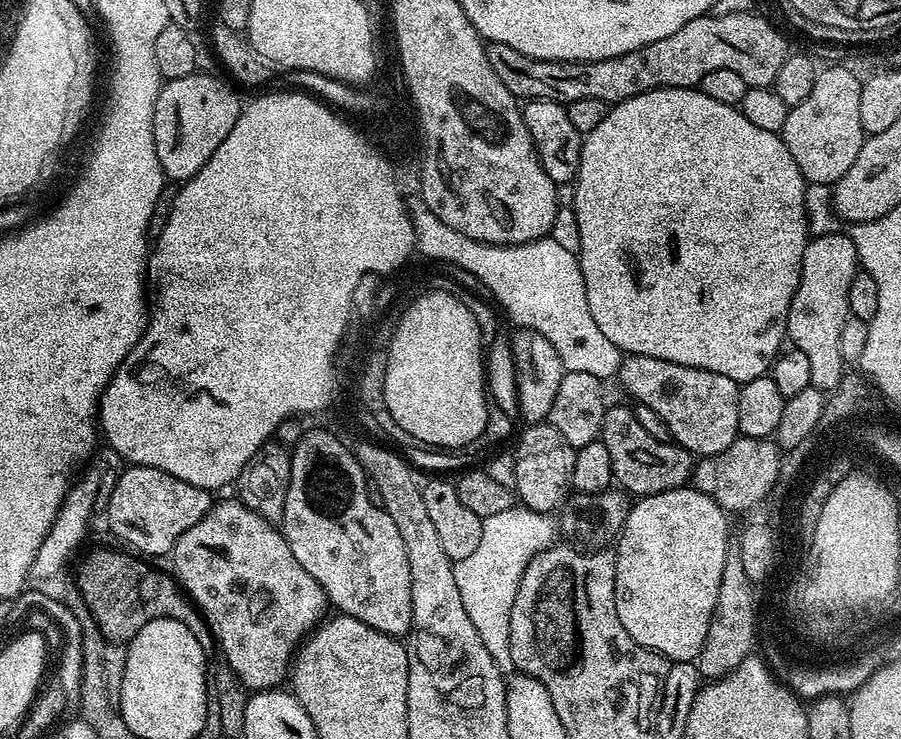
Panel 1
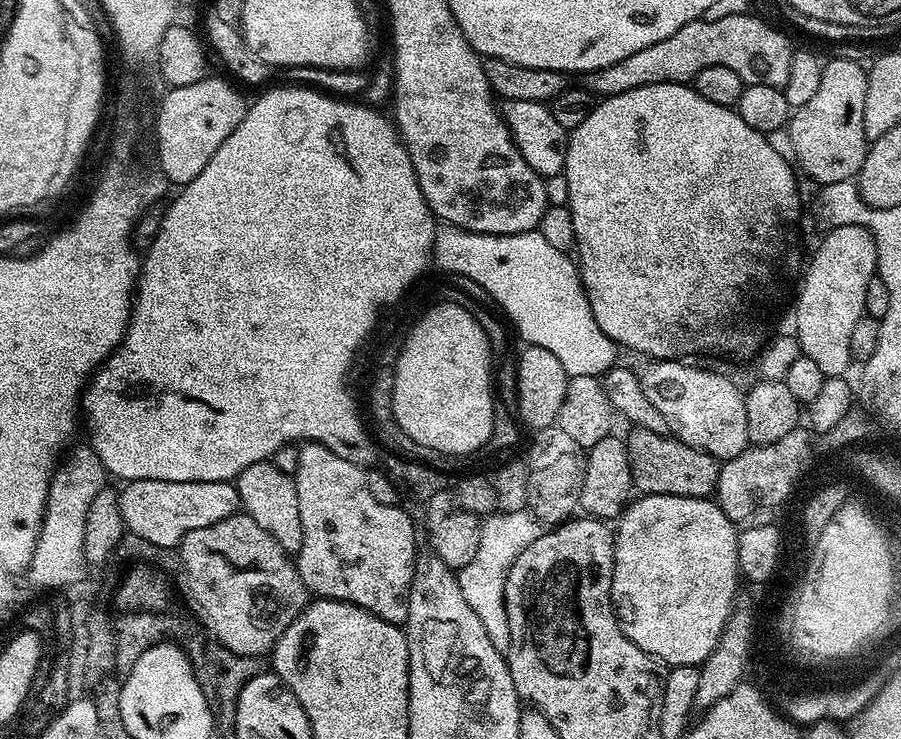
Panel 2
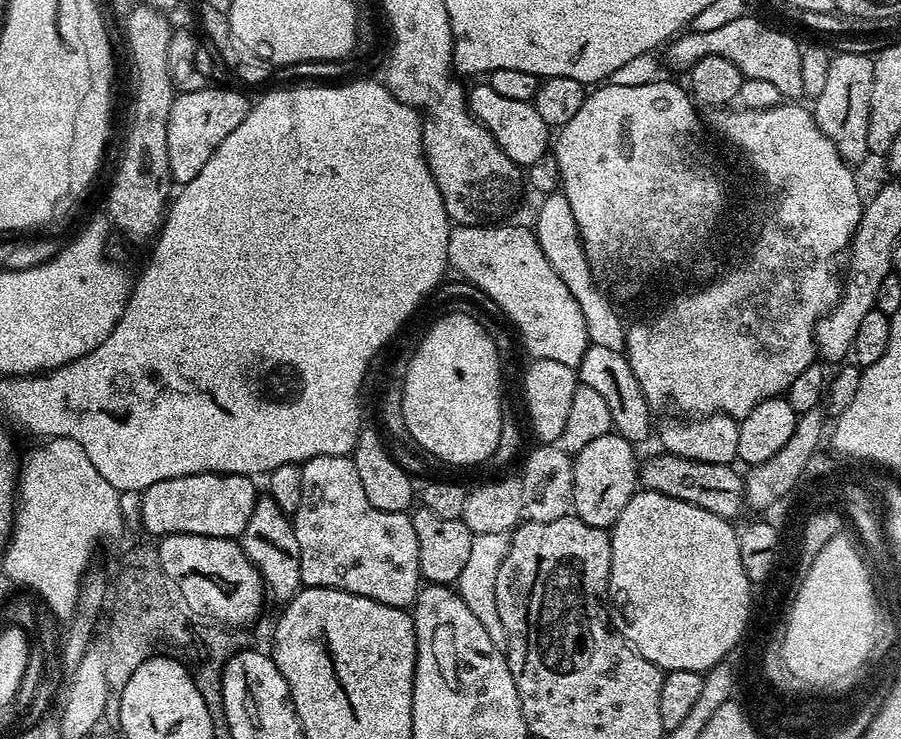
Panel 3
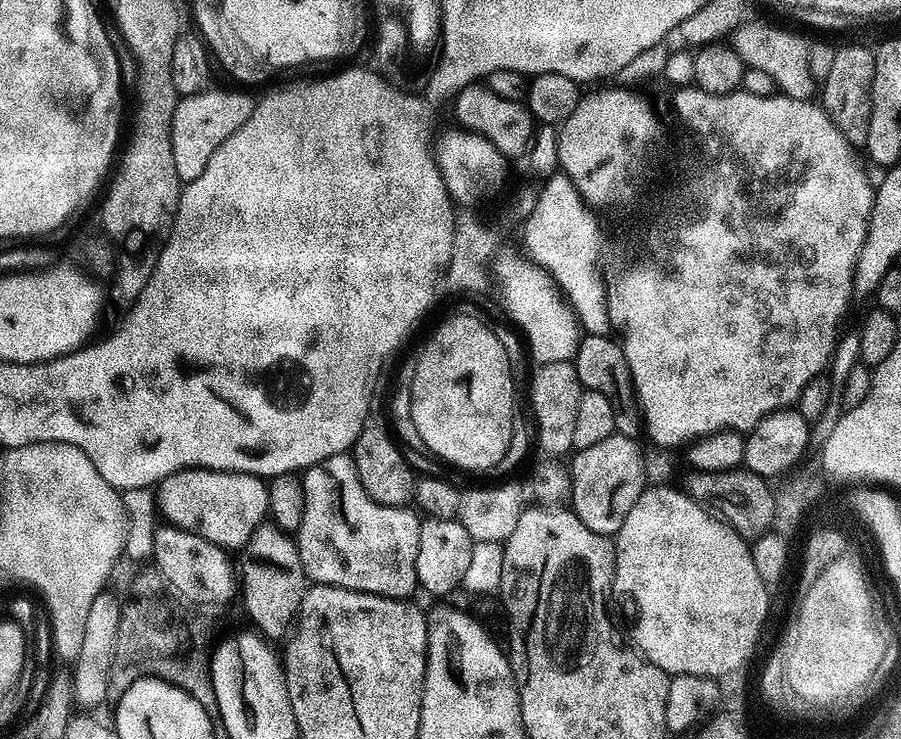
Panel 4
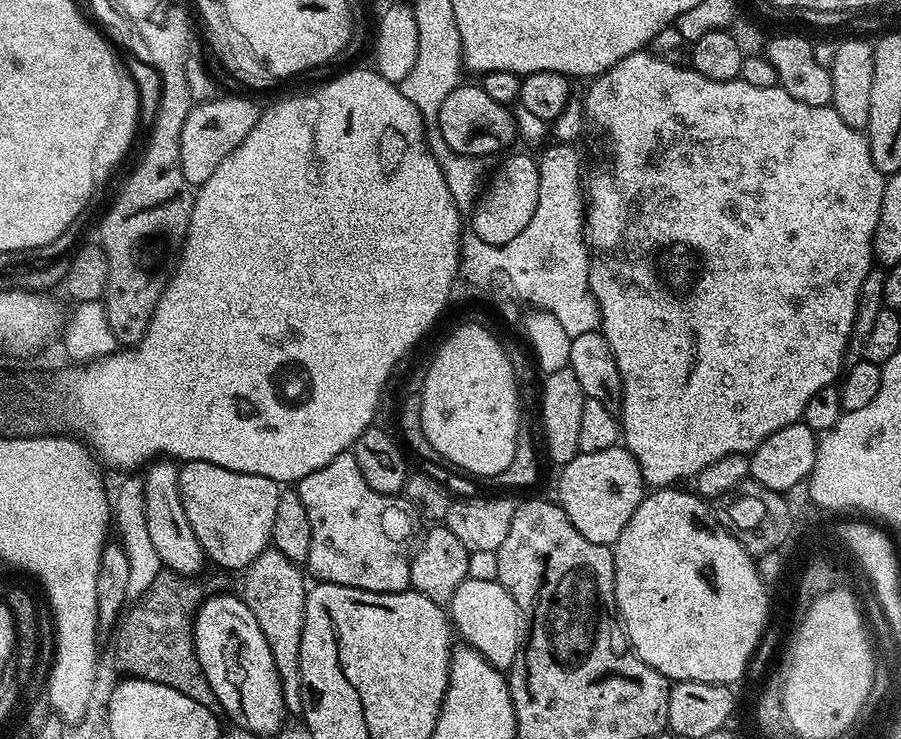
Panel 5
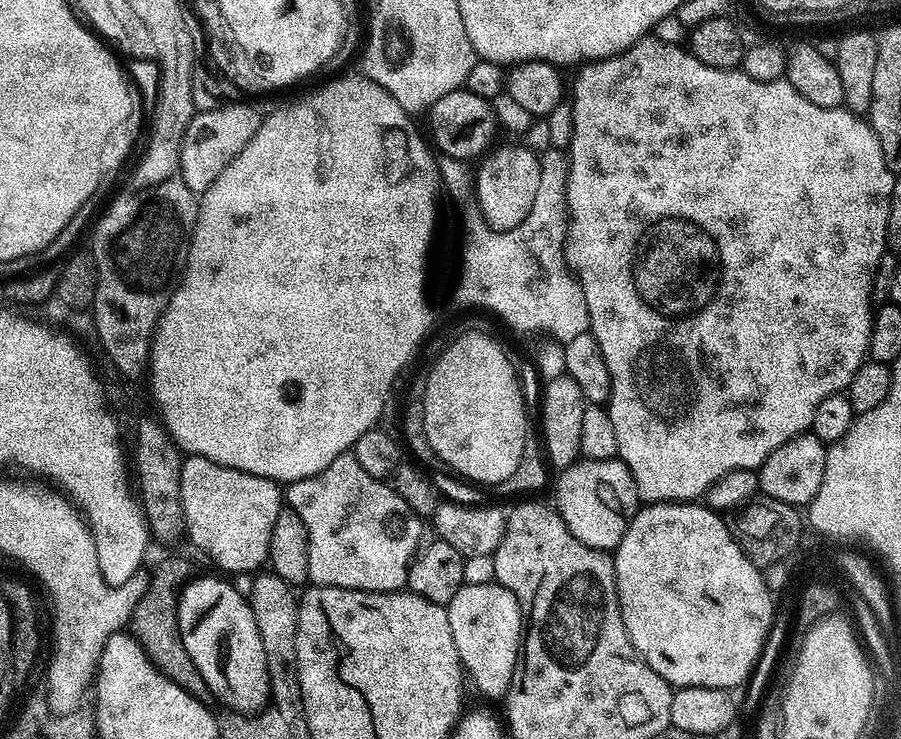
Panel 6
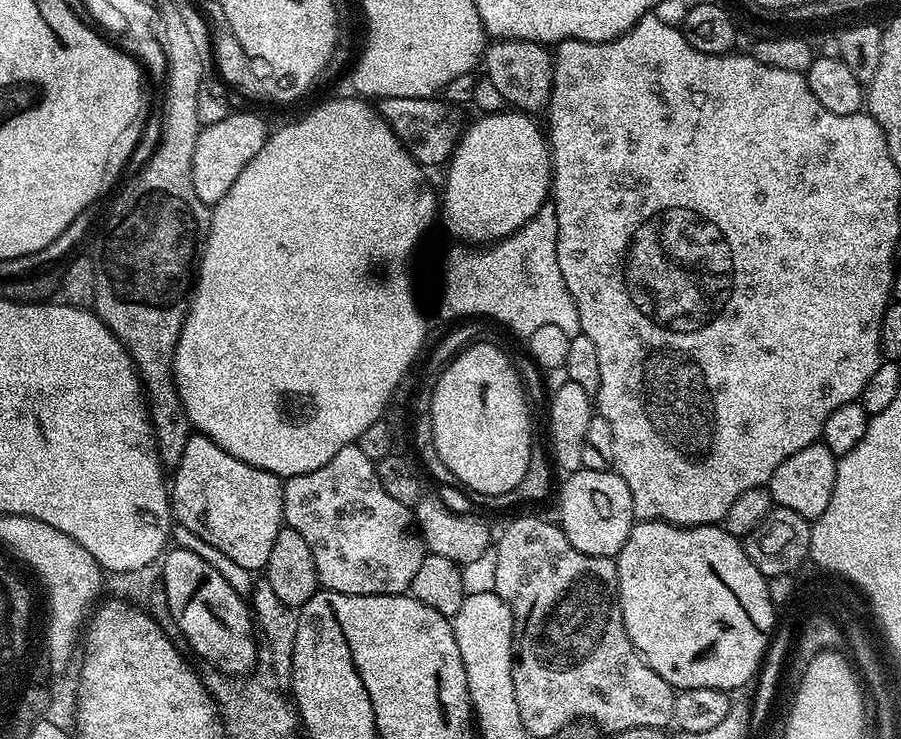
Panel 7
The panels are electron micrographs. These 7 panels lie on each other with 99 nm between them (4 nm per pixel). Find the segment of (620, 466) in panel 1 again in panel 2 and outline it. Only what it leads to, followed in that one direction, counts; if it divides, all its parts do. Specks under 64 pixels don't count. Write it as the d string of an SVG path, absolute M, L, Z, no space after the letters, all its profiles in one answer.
M633 427L632 433L626 436L628 449L628 465L632 471L632 488L640 494L649 496L703 496L711 497L716 490L716 473L718 461L716 457L700 452L697 448L686 446L680 440L667 435L651 432L645 428Z

